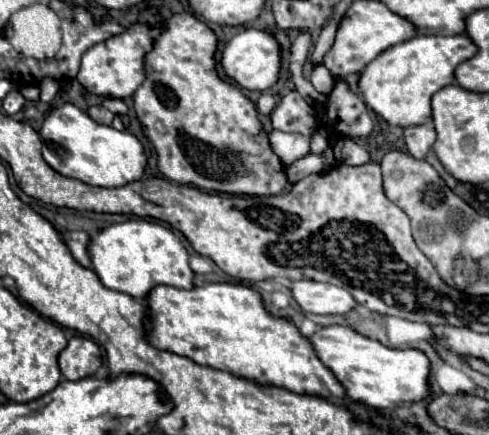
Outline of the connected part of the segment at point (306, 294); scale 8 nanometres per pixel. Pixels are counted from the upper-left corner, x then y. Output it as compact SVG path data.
M296 281L292 287L294 299L306 313L316 315L346 315L358 307L356 299L342 287L318 281Z

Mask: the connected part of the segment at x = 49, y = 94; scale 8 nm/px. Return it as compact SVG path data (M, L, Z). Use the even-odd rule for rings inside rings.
M42 79L40 85L42 85L42 91L44 91L46 103L50 103L58 95L58 91L62 89L62 81L58 81L58 79Z

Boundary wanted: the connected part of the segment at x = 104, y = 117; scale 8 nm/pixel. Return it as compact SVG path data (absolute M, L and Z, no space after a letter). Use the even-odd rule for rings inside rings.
M94 105L88 109L88 115L96 121L96 123L102 123L102 125L110 125L112 119L114 119L114 113L110 113L106 107L102 105Z

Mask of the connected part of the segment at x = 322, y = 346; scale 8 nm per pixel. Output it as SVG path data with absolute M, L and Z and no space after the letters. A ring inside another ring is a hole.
M346 325L324 327L324 331L312 335L310 339L316 347L320 361L334 371L338 381L346 387L346 395L354 401L364 401L364 403L372 405L374 409L398 409L398 407L410 407L412 403L418 403L418 401L424 401L430 397L430 385L428 385L430 359L426 357L426 353L422 353L418 349L410 349L410 347L408 349L392 349L392 347L386 347L380 341L370 339Z

